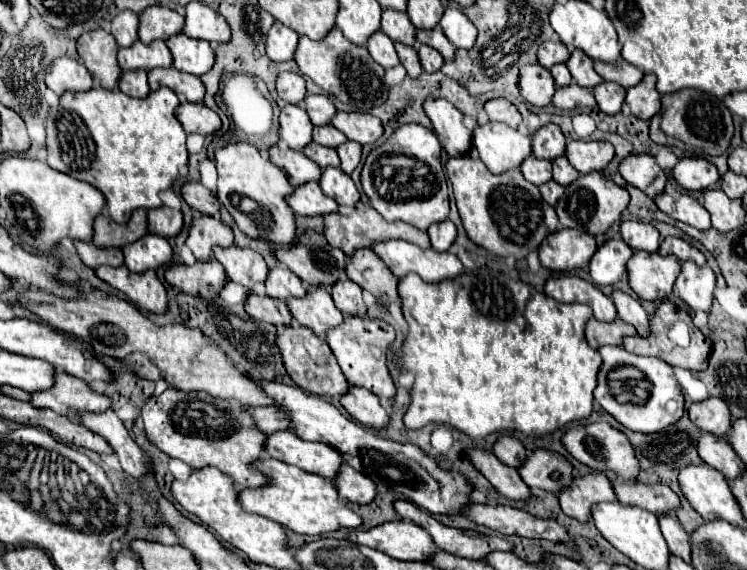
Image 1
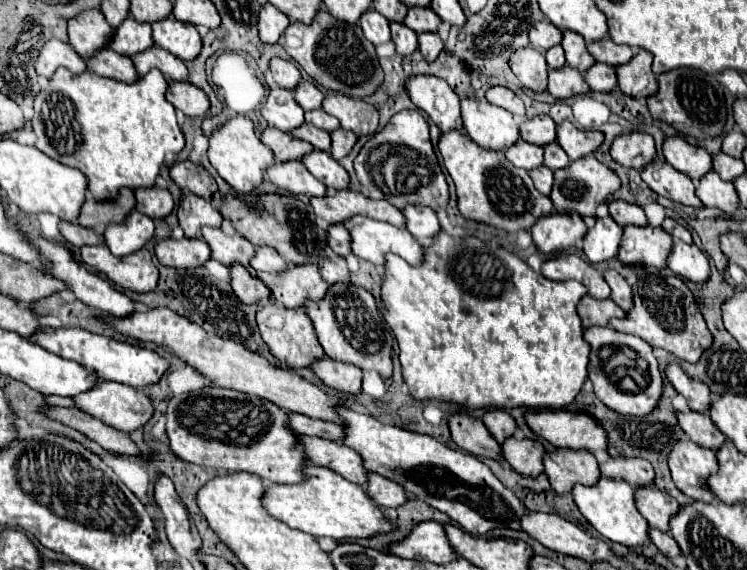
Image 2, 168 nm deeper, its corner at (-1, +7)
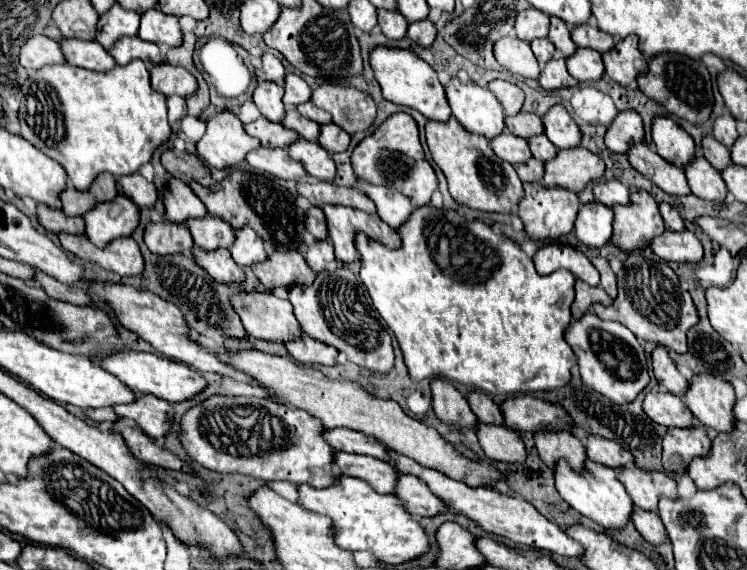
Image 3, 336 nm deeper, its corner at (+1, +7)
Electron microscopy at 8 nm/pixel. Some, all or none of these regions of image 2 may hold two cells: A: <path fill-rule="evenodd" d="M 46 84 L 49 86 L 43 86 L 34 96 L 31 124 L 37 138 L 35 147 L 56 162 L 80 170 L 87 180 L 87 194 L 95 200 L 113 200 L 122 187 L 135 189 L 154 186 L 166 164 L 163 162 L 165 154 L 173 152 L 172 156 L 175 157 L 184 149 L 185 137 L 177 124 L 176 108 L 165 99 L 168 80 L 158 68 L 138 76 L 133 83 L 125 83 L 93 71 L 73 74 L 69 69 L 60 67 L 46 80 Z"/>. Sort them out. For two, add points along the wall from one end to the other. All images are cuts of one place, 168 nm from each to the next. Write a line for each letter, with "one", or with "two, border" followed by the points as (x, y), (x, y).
A: one

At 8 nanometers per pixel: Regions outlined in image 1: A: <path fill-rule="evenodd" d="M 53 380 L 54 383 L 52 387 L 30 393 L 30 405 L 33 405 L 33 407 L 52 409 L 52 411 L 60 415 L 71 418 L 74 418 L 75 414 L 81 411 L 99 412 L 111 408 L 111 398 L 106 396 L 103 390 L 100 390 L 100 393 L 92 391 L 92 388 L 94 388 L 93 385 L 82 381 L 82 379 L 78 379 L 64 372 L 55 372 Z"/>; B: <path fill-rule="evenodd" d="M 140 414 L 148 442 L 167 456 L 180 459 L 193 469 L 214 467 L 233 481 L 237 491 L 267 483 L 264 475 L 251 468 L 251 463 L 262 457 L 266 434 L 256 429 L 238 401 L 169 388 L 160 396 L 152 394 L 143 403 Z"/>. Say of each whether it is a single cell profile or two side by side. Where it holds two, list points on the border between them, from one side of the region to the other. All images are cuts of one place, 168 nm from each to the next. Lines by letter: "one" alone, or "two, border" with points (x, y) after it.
A: one
B: one

